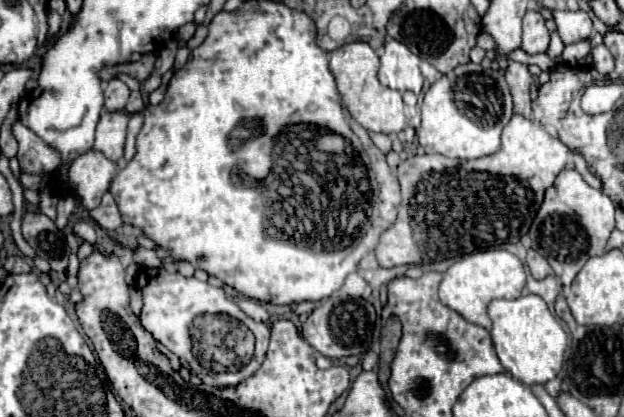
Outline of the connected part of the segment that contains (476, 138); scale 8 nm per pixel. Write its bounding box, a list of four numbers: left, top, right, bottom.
[416,62,512,158]

